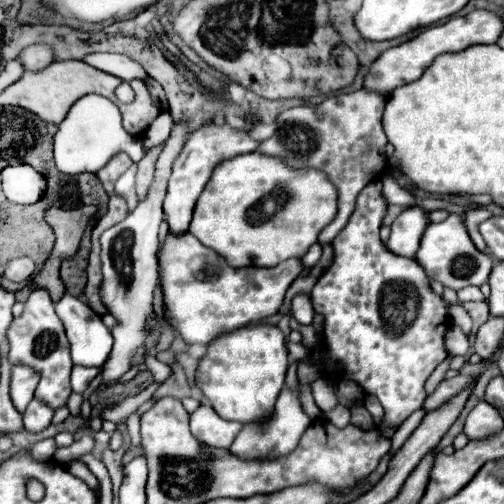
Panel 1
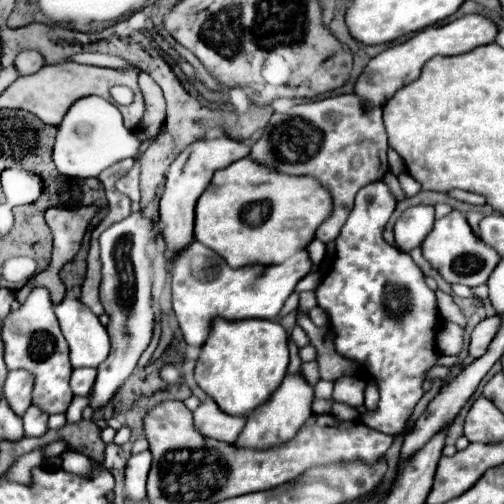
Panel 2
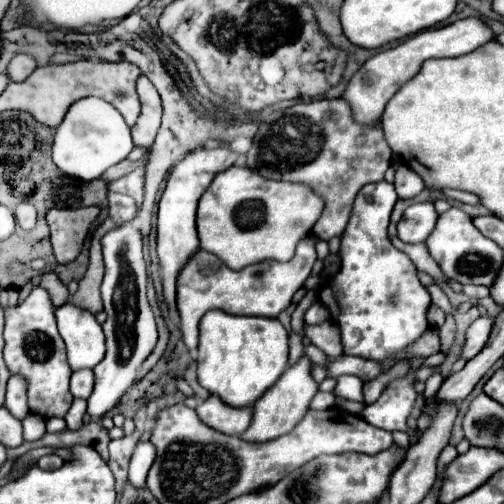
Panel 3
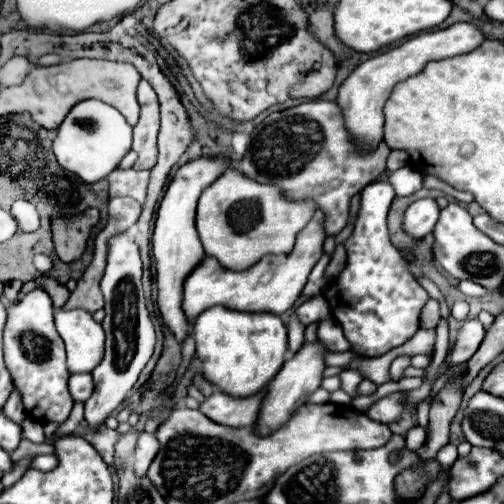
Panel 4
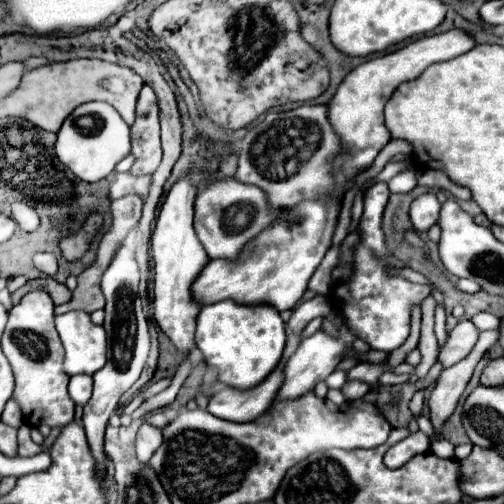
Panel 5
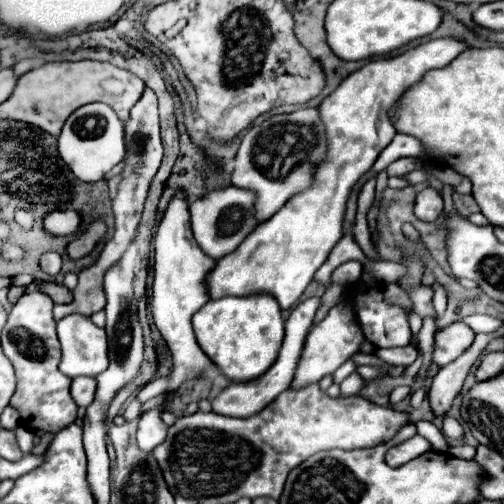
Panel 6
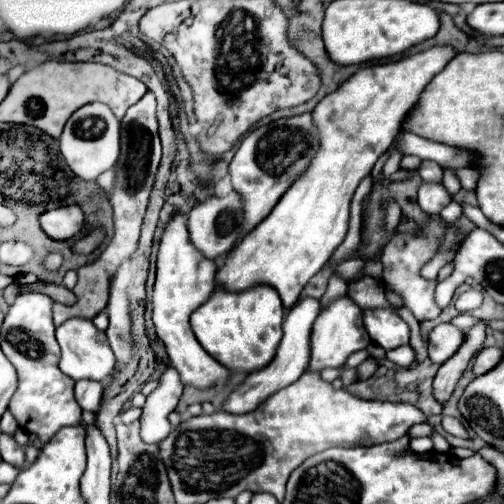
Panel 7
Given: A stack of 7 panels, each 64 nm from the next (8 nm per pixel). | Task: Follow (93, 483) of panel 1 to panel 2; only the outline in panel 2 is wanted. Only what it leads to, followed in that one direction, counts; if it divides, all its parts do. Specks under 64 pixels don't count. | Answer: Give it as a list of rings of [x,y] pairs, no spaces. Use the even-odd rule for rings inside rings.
[[[66,450],[62,454],[62,468],[66,472],[74,472],[74,474],[80,474],[80,476],[88,476],[90,474],[90,458],[80,454],[80,452],[72,452],[72,450]]]

